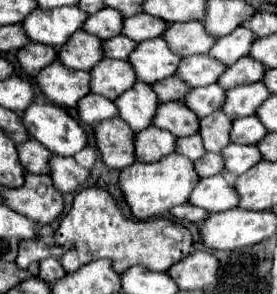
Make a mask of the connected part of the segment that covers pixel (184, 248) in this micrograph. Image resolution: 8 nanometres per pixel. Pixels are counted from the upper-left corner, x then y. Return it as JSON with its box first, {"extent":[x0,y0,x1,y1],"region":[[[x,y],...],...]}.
{"extent":[52,188,192,274],"region":[[[82,188],[74,196],[72,208],[62,218],[52,238],[54,238],[54,244],[58,246],[64,246],[66,242],[74,244],[60,258],[60,264],[64,264],[66,272],[74,272],[82,264],[88,264],[96,258],[112,260],[112,268],[118,274],[122,274],[126,268],[136,264],[154,272],[164,272],[174,262],[188,256],[192,246],[192,236],[184,226],[166,218],[152,218],[152,220],[126,218],[118,210],[118,204],[114,202],[114,198],[102,188]]]}

